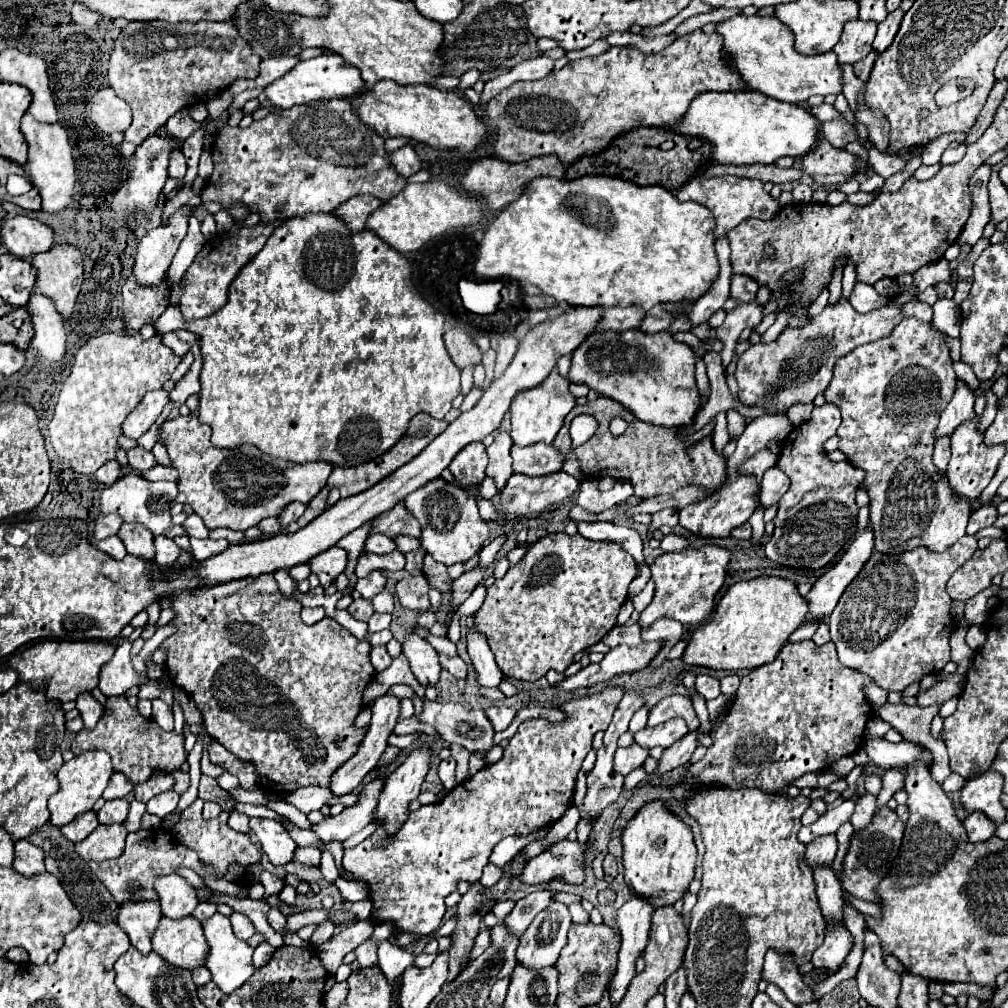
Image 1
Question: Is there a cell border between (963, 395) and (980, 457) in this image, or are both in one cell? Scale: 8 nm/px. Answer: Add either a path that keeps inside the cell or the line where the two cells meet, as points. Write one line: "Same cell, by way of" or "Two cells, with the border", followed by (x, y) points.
Two cells, with the border (949, 437), (952, 436), (952, 434), (962, 424), (971, 423), (971, 421), (975, 417), (977, 417)

